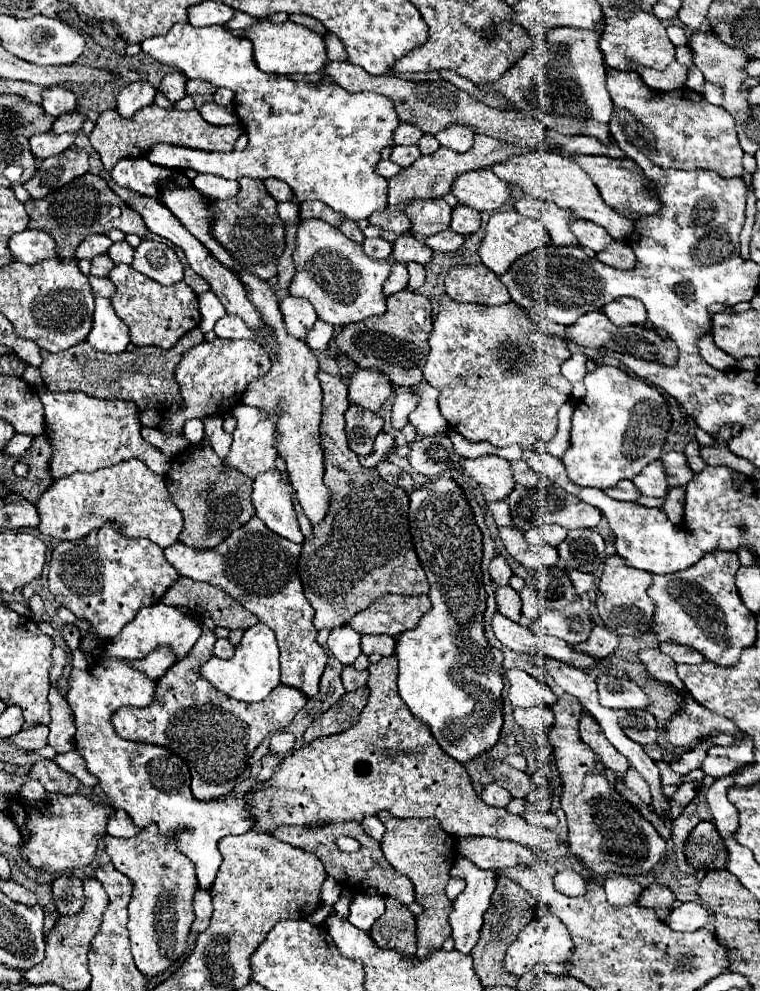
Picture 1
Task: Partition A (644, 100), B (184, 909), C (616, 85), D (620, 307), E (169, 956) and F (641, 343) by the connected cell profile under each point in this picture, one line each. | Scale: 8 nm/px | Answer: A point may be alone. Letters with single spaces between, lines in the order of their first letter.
A C
B E
D
F

